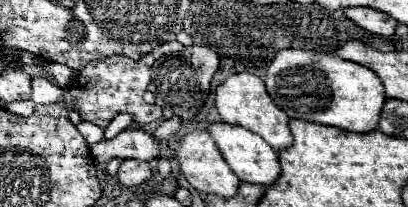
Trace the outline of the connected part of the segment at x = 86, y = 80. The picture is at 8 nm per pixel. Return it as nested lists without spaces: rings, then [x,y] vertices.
[[[171,41],[157,46],[151,54],[147,54],[147,58],[141,58],[139,62],[131,62],[131,58],[127,60],[123,56],[115,56],[115,58],[105,58],[105,60],[87,64],[83,70],[77,72],[77,76],[69,84],[69,94],[73,96],[71,102],[79,112],[81,120],[93,122],[97,126],[107,126],[121,112],[131,114],[133,122],[141,122],[141,124],[161,120],[161,108],[157,104],[147,104],[143,100],[143,92],[151,82],[153,62],[164,55],[181,52],[183,48],[184,46],[178,41]]]

